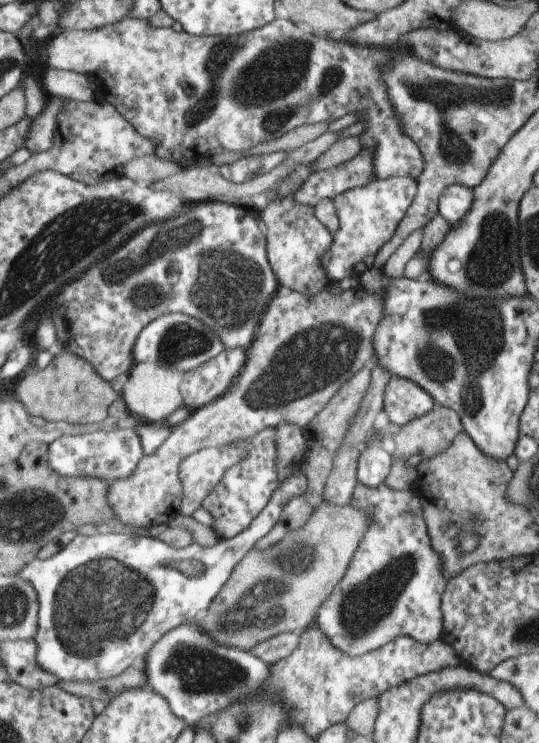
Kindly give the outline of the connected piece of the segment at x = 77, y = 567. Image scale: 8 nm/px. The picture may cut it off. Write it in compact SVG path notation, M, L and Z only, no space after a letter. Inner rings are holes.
M301 460L292 463L290 475L287 475L278 488L270 496L265 510L251 522L245 531L228 539L217 538L211 546L201 546L191 543L182 549L171 548L159 541L155 535L125 535L123 533L99 533L86 537L77 534L58 553L45 560L33 559L22 568L19 575L34 584L40 600L38 614L38 634L35 638L38 646L36 656L39 666L47 672L58 676L61 681L81 681L97 683L103 679L122 676L139 660L145 659L151 650L167 631L172 628L196 620L206 611L216 598L223 584L230 576L232 568L243 558L247 551L253 548L256 540L263 538L281 514L282 508L293 497L305 495L308 480L300 469ZM195 559L205 566L201 576L186 577L177 570L175 563Z

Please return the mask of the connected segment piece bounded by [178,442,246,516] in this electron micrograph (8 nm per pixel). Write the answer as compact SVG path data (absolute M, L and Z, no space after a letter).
M236 442L199 449L181 460L178 464L178 476L181 478L183 491L181 512L190 516L209 495L210 490L217 486L223 471L245 457L244 443Z

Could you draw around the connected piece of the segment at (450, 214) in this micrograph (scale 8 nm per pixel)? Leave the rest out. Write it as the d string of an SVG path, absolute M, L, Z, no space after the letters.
M459 183L450 184L438 200L438 213L449 224L456 225L471 206L472 190Z

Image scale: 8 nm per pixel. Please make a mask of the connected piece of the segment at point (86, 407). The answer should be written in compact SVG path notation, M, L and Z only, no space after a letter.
M69 350L55 352L53 360L45 367L25 374L16 386L15 395L30 414L46 421L71 424L103 423L109 416L108 408L121 393L99 374L92 364Z

